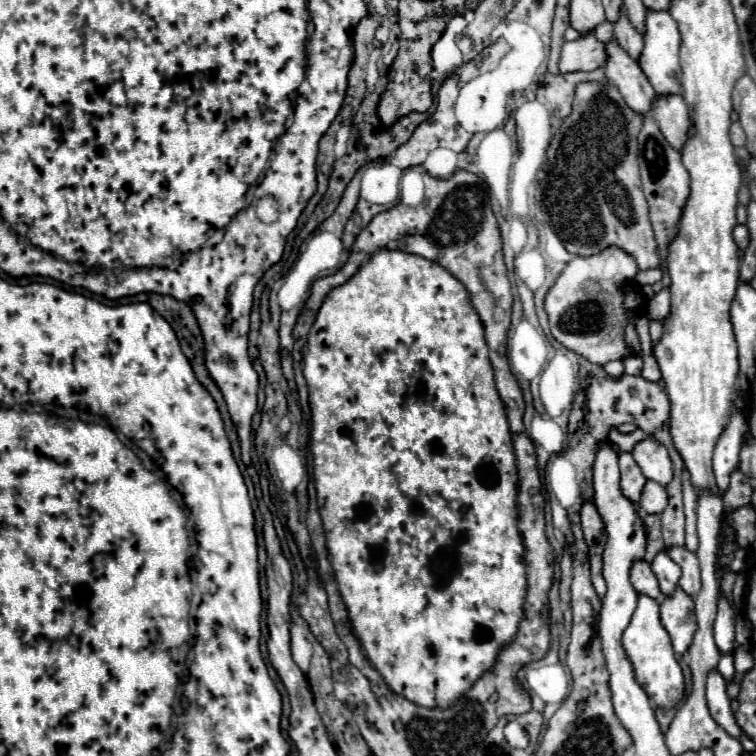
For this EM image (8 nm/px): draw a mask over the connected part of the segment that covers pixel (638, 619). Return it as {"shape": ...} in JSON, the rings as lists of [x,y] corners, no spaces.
{"shape":[[[648,596],[638,598],[638,608],[632,616],[632,622],[622,634],[622,648],[634,668],[636,682],[646,690],[650,702],[656,708],[664,708],[664,710],[678,706],[678,702],[684,698],[684,690],[686,690],[684,674],[674,656],[668,632],[660,624],[660,606],[656,600],[648,598]]]}

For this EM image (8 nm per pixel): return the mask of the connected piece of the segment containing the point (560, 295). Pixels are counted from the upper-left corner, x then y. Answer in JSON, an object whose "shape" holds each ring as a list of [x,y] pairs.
{"shape":[[[604,250],[596,258],[574,258],[560,274],[546,296],[546,312],[552,336],[568,350],[584,356],[594,364],[626,360],[636,354],[624,338],[626,310],[624,288],[634,280],[636,262],[624,250]]]}

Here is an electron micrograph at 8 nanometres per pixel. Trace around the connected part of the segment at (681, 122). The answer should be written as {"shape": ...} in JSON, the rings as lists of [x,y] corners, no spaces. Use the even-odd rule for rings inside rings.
{"shape":[[[666,96],[666,98],[656,98],[654,108],[652,108],[654,120],[668,140],[668,144],[674,150],[682,150],[684,142],[688,138],[692,120],[690,120],[690,108],[686,106],[682,96]]]}

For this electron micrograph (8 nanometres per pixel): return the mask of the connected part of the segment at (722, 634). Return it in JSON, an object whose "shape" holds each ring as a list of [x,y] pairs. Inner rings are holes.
{"shape":[[[720,594],[718,614],[716,614],[716,622],[714,622],[714,640],[716,640],[716,646],[720,648],[722,654],[732,652],[736,646],[734,624],[736,624],[736,612],[734,612],[732,604],[728,602],[728,598],[724,598]]]}

